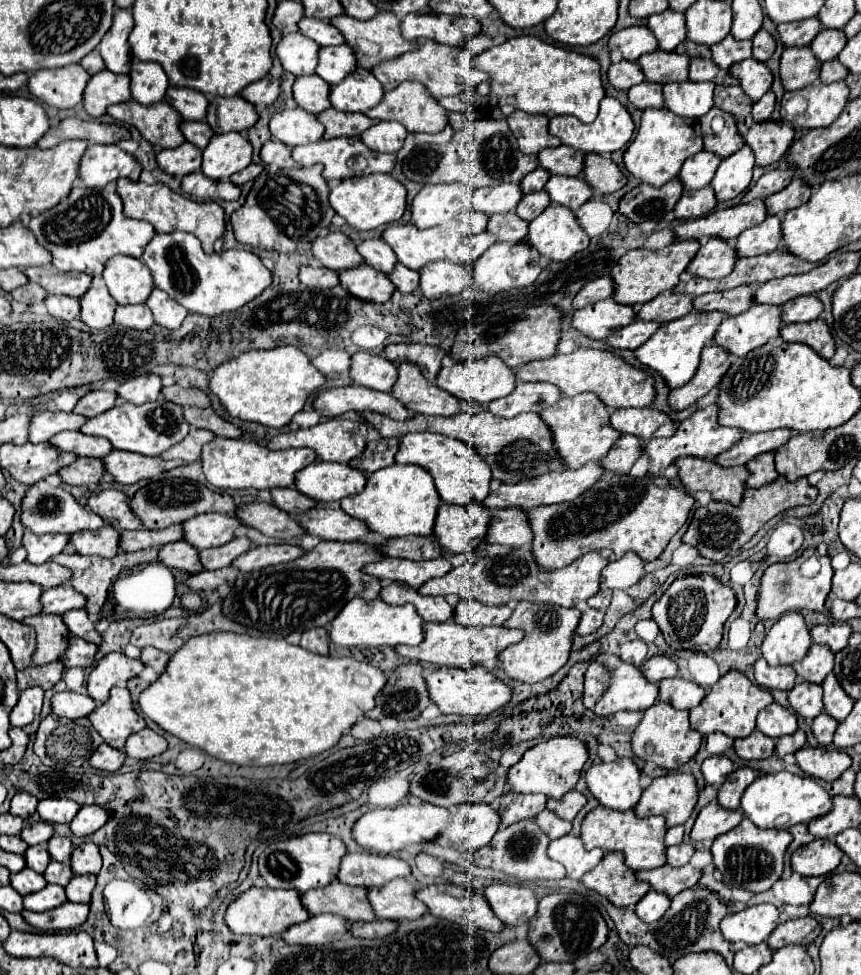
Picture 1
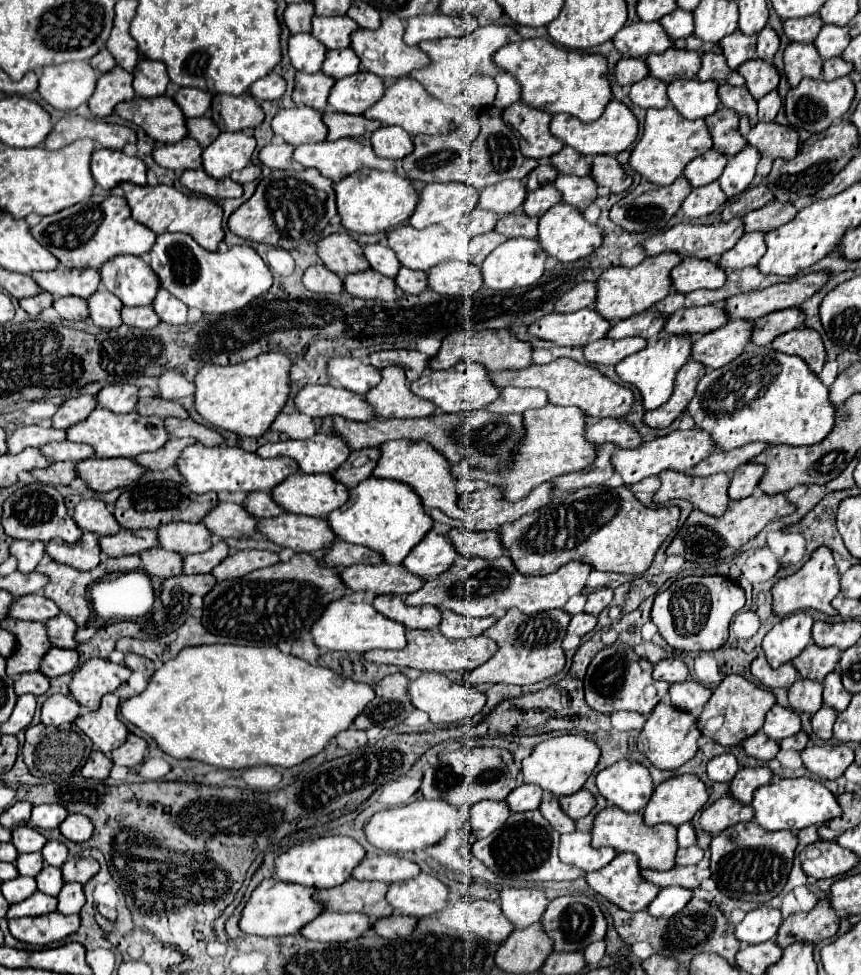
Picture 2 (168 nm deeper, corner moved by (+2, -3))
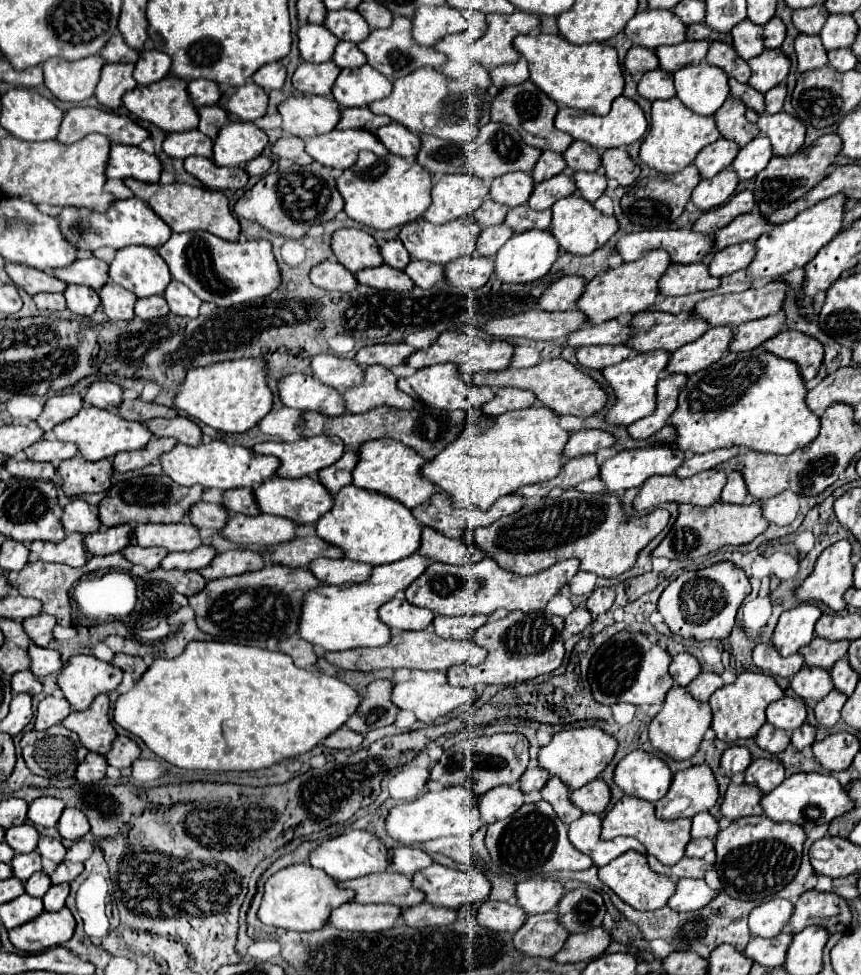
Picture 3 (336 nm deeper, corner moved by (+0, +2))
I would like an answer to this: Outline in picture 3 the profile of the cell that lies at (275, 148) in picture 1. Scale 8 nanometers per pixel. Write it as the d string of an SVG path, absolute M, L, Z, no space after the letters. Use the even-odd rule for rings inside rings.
M281 137L275 145L273 145L273 155L277 155L277 157L283 157L283 159L291 159L293 163L297 163L297 165L307 165L307 163L311 163L313 161L313 157L309 157L307 153L305 153L305 143L303 143L303 139L299 139L299 137Z

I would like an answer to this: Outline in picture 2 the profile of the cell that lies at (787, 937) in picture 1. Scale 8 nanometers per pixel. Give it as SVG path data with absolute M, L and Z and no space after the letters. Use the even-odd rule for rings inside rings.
M821 900L815 910L791 914L777 932L777 946L787 948L793 942L811 942L835 936L839 928L839 918L827 900Z

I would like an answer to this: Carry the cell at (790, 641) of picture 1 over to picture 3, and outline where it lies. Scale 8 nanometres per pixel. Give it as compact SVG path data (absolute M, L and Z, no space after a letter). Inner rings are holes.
M799 603L793 609L781 613L773 633L775 649L787 657L797 653L813 639L813 625L821 617L821 609L815 603Z

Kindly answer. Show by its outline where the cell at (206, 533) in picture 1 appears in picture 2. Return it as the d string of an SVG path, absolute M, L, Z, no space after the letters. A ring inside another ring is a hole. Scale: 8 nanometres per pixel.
M171 522L165 524L157 530L159 536L159 546L165 550L179 552L181 556L187 554L197 554L209 550L213 546L209 528L199 522L199 524L189 524L189 522Z

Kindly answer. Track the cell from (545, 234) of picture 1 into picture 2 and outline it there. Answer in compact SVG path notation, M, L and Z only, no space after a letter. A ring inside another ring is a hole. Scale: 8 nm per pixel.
M555 204L547 214L539 218L537 240L541 248L547 252L547 256L557 258L559 262L573 262L589 256L595 248L599 248L603 240L603 232L595 224L589 224L577 208L569 204Z

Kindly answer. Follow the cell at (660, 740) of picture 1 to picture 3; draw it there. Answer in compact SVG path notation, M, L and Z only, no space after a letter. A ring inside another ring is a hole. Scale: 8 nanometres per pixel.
M673 687L667 693L663 709L657 713L657 717L649 725L649 739L651 739L655 749L659 749L661 753L681 761L681 759L689 759L689 757L695 755L695 751L699 749L699 743L703 741L703 735L709 727L711 727L711 707L709 707L709 703L695 701L687 693L685 687Z

